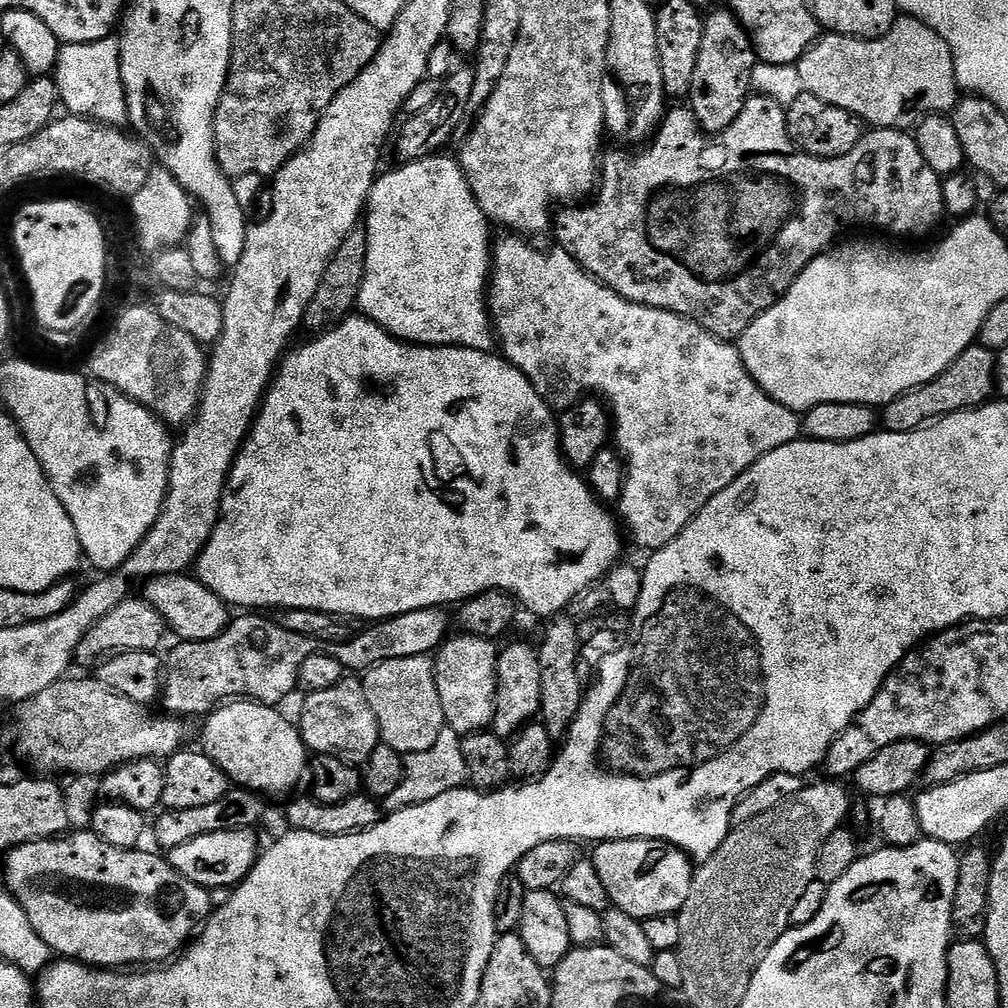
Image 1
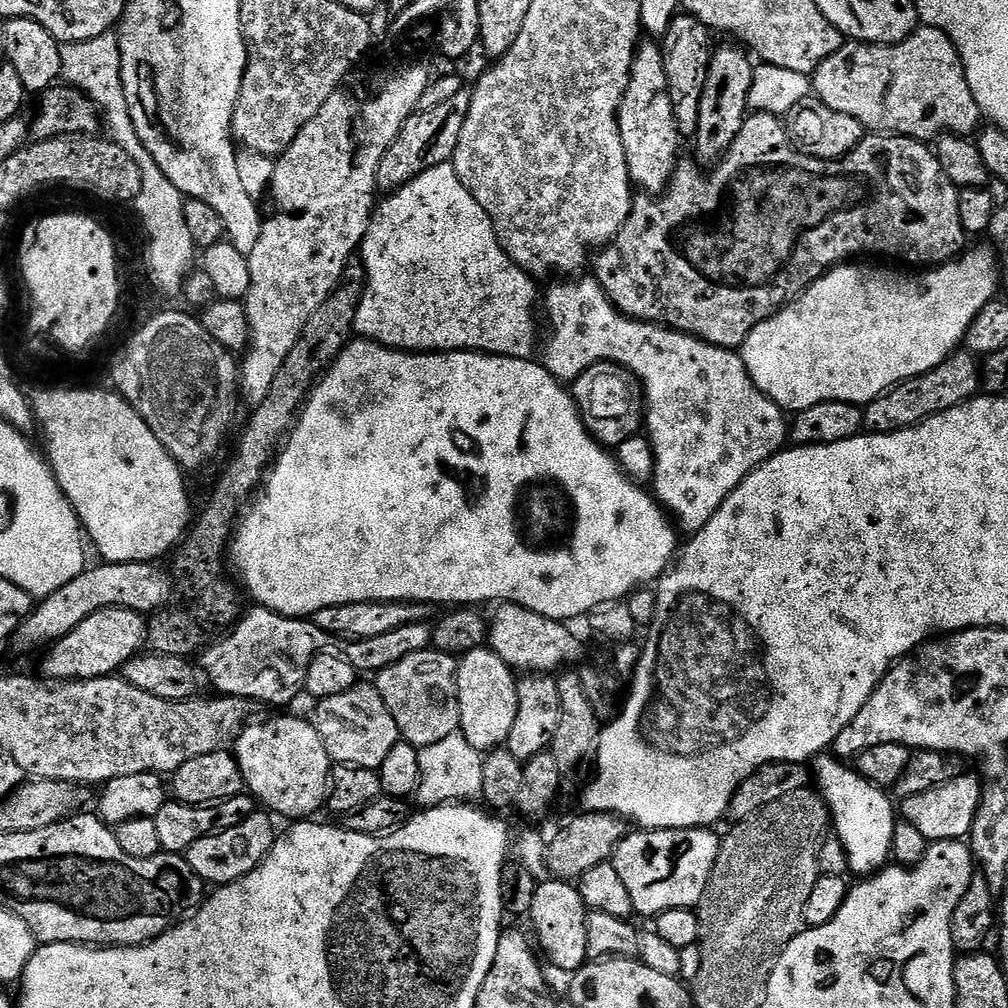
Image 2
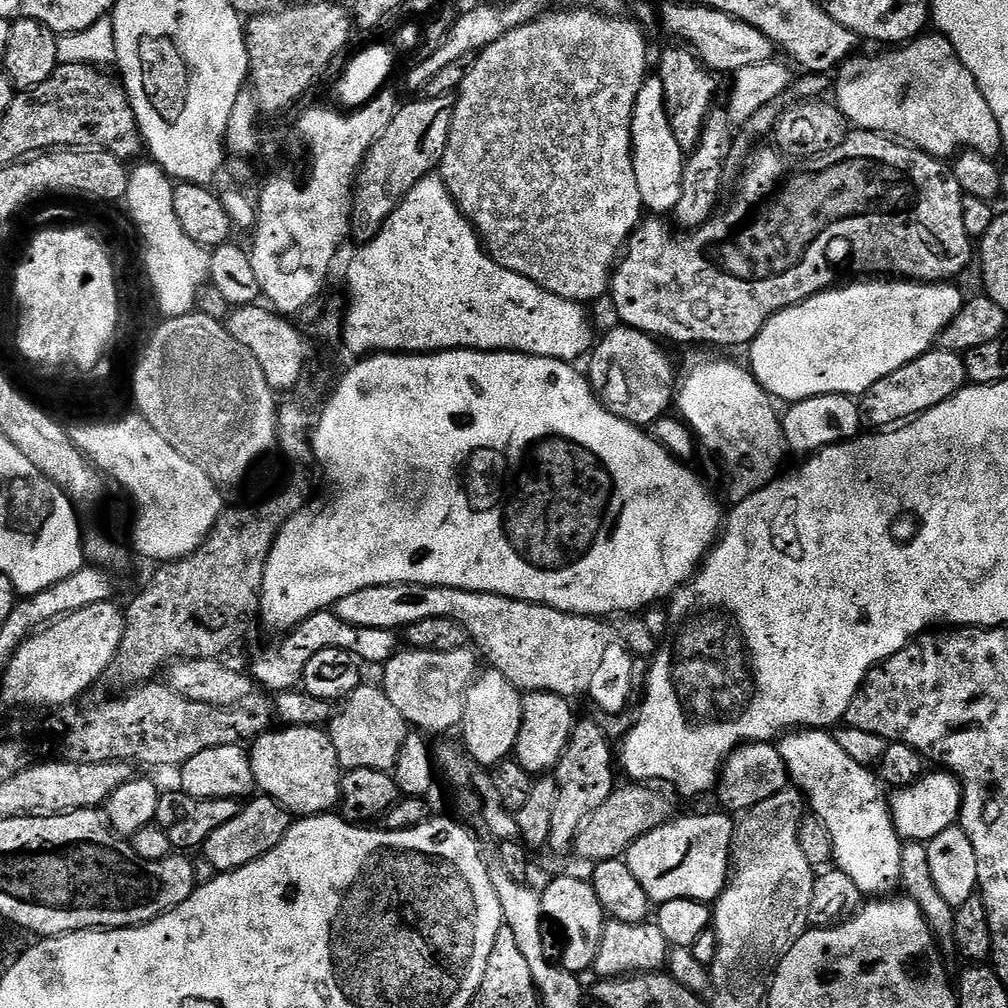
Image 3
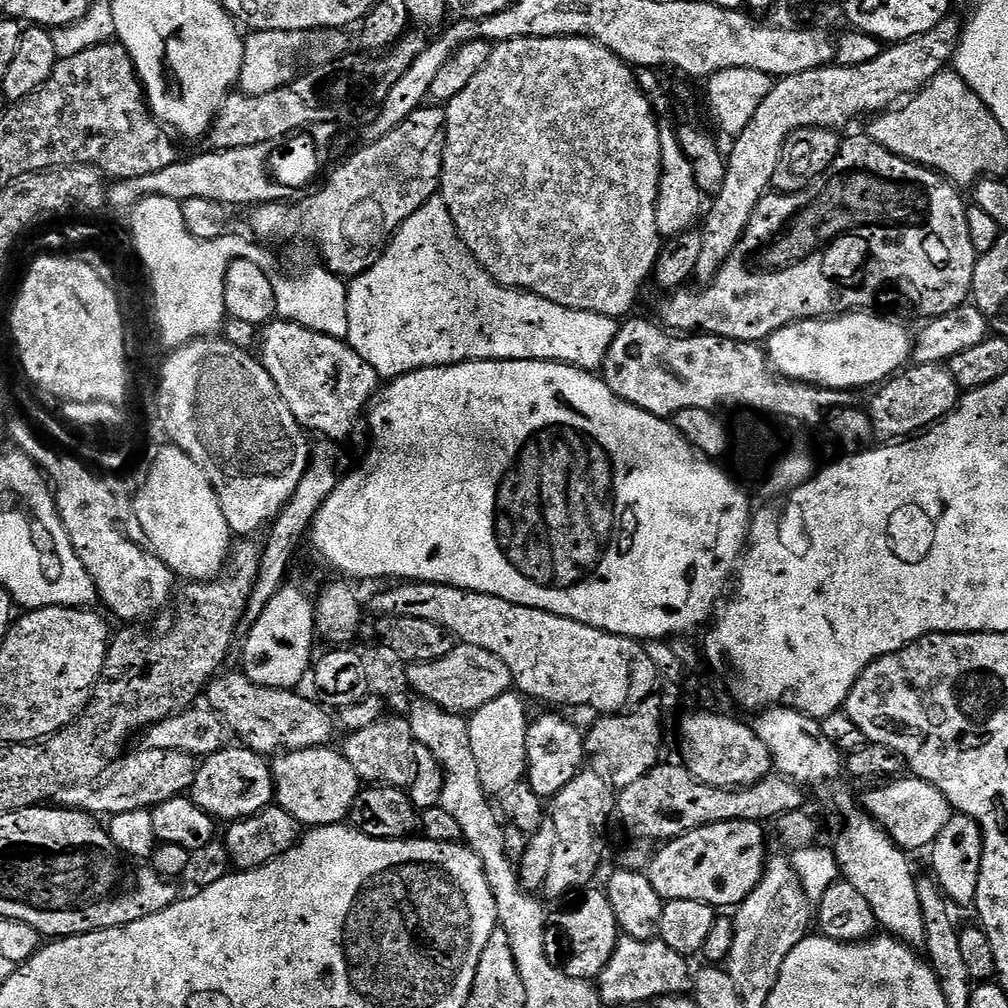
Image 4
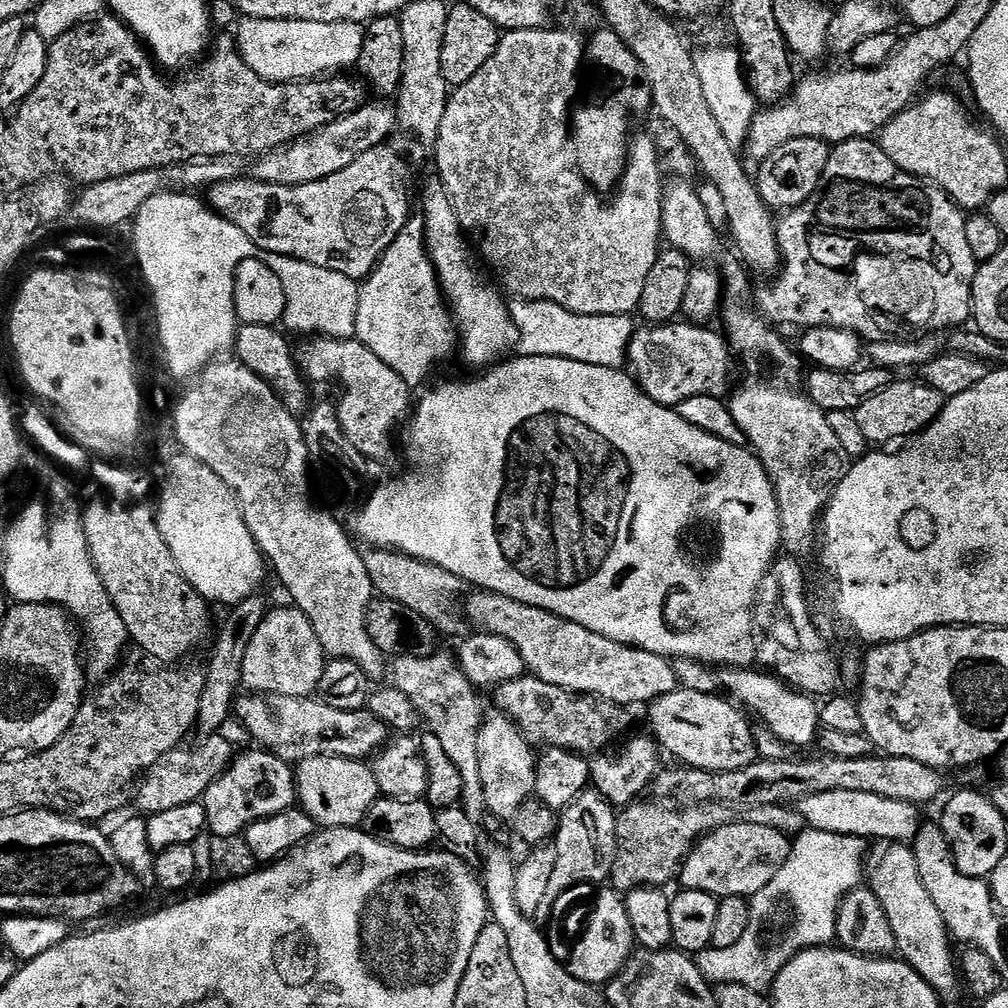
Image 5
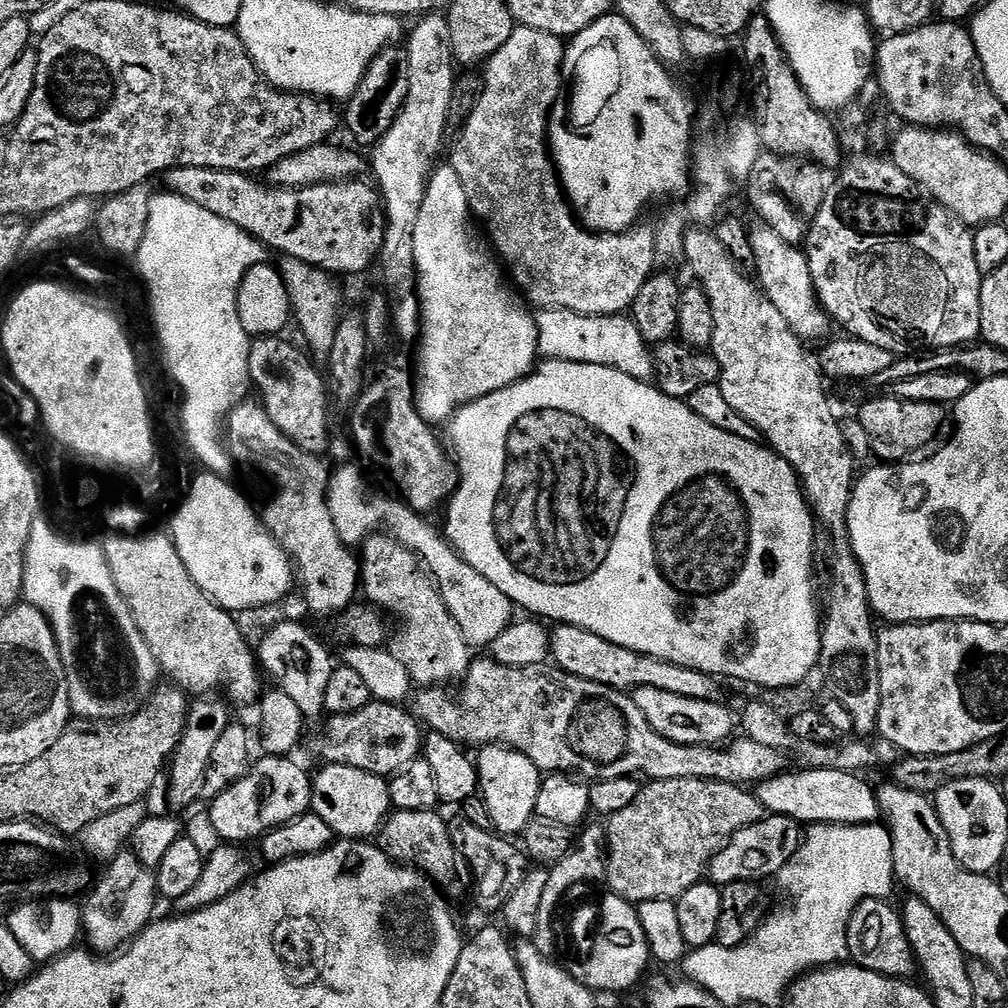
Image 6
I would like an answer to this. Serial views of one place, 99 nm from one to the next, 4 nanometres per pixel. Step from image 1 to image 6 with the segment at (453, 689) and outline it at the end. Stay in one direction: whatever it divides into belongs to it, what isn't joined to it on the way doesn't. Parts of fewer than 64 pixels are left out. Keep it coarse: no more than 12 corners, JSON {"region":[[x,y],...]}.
{"region":[[479,749],[479,795],[508,838],[536,816],[542,773],[526,754]]}

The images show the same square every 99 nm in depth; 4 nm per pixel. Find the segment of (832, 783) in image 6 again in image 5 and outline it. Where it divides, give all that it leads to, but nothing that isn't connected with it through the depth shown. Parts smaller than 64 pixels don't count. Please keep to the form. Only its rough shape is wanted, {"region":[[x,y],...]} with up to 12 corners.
{"region":[[826,790],[798,802],[808,828],[911,842],[915,804]]}

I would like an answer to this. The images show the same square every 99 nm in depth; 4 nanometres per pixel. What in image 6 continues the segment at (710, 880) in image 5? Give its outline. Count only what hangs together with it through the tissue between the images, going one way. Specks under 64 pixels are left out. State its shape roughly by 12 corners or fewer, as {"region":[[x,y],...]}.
{"region":[[765,815],[735,832],[711,883],[779,877],[800,848],[794,818]]}

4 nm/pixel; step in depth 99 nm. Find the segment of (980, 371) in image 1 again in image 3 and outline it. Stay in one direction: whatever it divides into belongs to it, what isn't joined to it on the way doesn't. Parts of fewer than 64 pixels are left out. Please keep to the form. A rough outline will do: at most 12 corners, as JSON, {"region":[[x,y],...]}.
{"region":[[936,346],[859,397],[873,429],[942,406],[968,383],[963,355]]}

